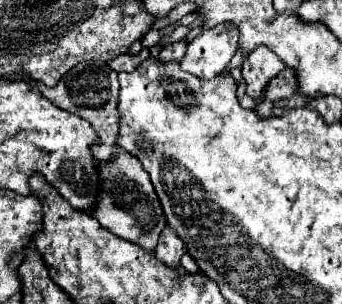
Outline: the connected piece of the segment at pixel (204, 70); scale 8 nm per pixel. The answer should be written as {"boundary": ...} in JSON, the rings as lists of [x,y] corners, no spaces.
{"boundary":[[[216,26],[208,32],[200,32],[188,44],[180,66],[202,80],[210,80],[230,64],[236,48],[236,30],[232,30],[232,26]]]}

